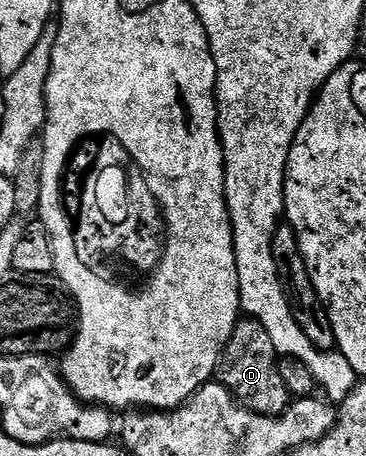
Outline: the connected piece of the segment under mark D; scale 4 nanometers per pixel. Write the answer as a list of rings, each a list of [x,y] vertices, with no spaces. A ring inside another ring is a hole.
[[[244,316],[237,324],[229,343],[223,348],[217,370],[218,384],[225,386],[246,409],[260,413],[266,417],[278,417],[287,410],[293,396],[286,389],[286,385],[278,370],[279,362],[269,334],[261,323],[252,317]]]

